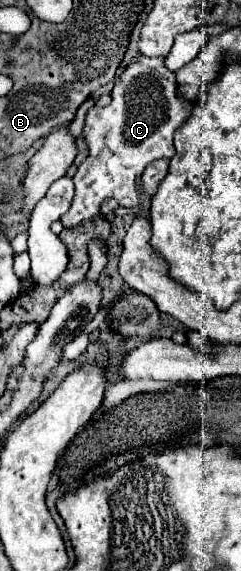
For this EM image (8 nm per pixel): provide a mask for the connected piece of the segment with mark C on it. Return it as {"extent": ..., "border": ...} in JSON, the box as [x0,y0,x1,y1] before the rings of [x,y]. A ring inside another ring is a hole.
{"extent":[61,55,199,229],"border":[[[137,55],[133,63],[125,67],[111,97],[111,105],[91,107],[87,113],[83,135],[89,145],[89,157],[79,165],[73,177],[75,197],[71,209],[61,217],[61,223],[67,229],[77,227],[87,219],[95,219],[99,215],[101,201],[107,197],[117,199],[123,207],[135,207],[139,201],[135,181],[149,163],[173,157],[173,135],[199,103],[179,97],[175,73],[163,65],[161,57],[145,55]]]}

